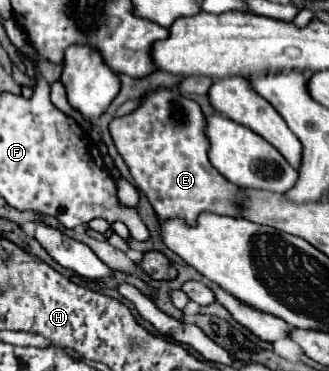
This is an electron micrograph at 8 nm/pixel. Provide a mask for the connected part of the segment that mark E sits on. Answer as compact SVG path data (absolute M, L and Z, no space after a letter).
M156 90L146 96L142 106L124 118L112 118L110 134L114 144L124 158L126 166L130 168L136 186L146 194L158 218L184 218L188 224L194 224L202 212L214 212L224 216L240 216L240 202L242 202L242 188L228 182L214 170L208 160L208 138L204 134L204 114L200 106L178 92L170 90Z

